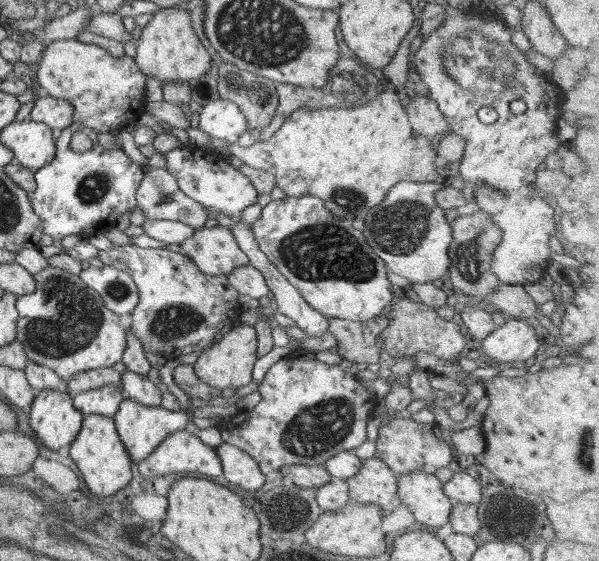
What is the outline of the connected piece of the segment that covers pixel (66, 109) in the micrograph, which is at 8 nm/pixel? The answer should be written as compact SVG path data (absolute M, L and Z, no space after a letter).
M45 94L34 101L29 119L62 130L73 123L73 112L74 107L67 100Z

